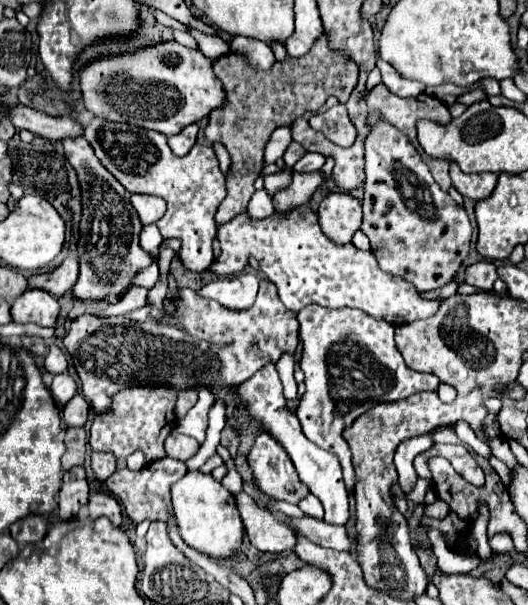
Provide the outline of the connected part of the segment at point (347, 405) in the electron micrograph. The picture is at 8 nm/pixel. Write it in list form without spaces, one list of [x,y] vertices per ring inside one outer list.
[[[307,305],[299,311],[297,319],[303,339],[301,369],[307,385],[297,409],[299,421],[303,433],[315,445],[337,455],[343,467],[345,487],[347,491],[353,491],[355,471],[351,451],[341,437],[343,429],[375,405],[401,401],[419,391],[437,391],[441,381],[435,375],[409,369],[395,347],[395,327],[361,309],[327,309],[321,305]]]

